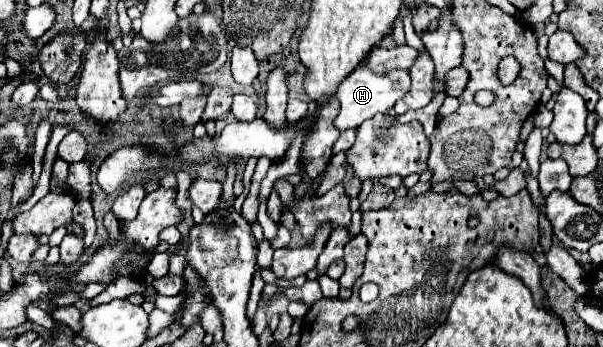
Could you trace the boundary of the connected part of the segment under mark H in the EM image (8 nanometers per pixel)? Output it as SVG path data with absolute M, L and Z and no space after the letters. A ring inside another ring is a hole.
M365 65L357 67L341 85L337 91L337 101L341 103L341 113L335 119L335 127L339 127L339 131L351 129L351 127L359 127L365 119L371 119L377 113L387 113L411 87L411 79L409 79L409 69L395 69L389 71L385 75L375 75L371 69L367 69Z

